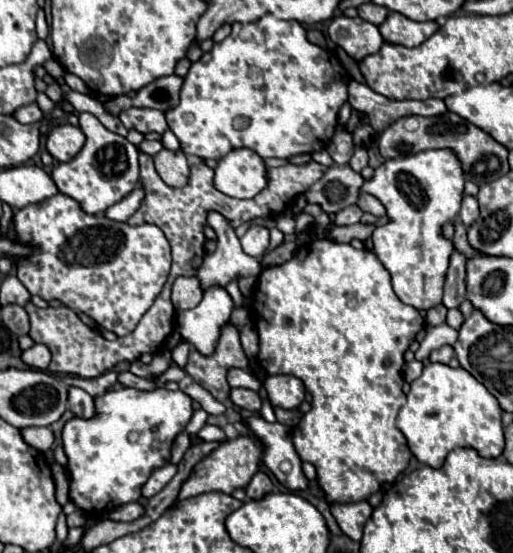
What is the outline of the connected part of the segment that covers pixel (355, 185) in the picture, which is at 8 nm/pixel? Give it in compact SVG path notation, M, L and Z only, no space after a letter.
M345 167L343 173L325 173L321 181L313 183L309 191L305 191L305 197L309 203L319 203L323 211L331 215L349 205L355 205L361 185L363 177Z

